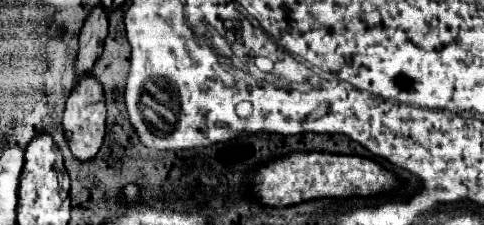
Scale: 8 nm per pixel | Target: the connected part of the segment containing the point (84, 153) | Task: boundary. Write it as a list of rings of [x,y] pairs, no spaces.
[[[87,75],[85,79],[77,81],[75,91],[67,99],[61,127],[63,127],[65,141],[75,159],[91,161],[97,155],[97,151],[103,145],[103,137],[105,137],[105,97],[103,97],[103,89],[99,81],[93,75]]]

